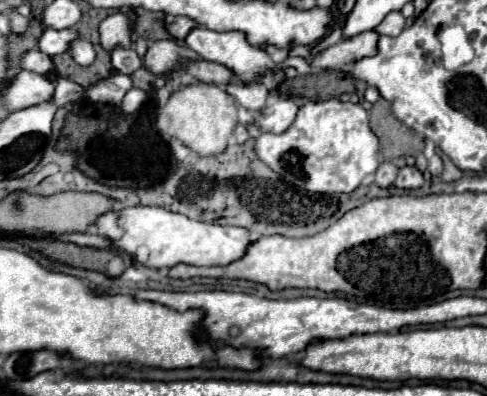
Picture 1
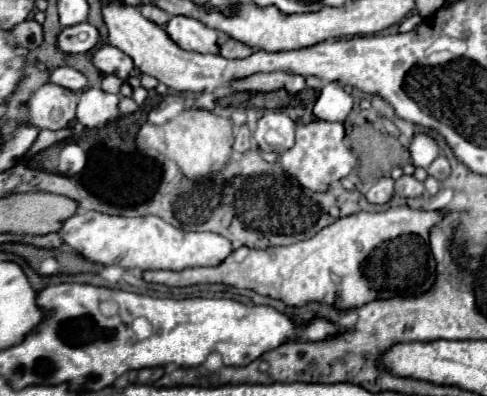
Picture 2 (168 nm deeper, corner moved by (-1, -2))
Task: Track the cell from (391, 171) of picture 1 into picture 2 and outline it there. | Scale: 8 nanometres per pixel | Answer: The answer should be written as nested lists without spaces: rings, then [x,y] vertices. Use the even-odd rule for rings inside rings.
[[[382,177],[380,181],[376,181],[368,191],[366,191],[366,199],[368,203],[374,203],[374,205],[384,205],[390,201],[394,193],[394,181],[390,177]]]

